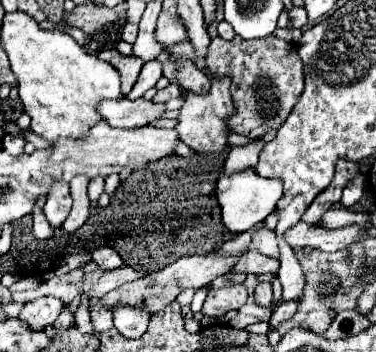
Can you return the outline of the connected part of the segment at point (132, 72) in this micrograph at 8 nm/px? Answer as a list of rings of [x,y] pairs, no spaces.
[[[116,49],[100,51],[98,57],[104,59],[104,61],[108,61],[122,75],[122,91],[124,91],[124,95],[128,95],[130,89],[134,87],[136,79],[138,79],[138,73],[140,73],[144,61],[142,59],[136,59],[136,57],[124,57]]]

